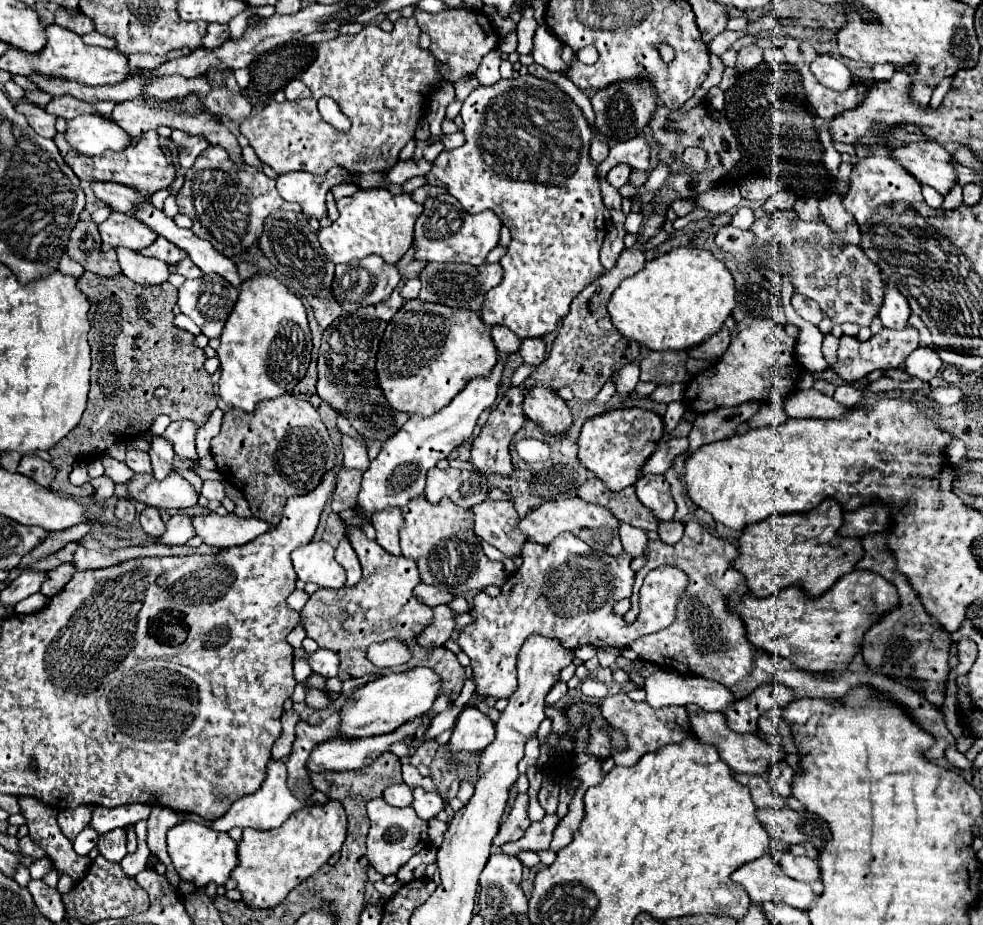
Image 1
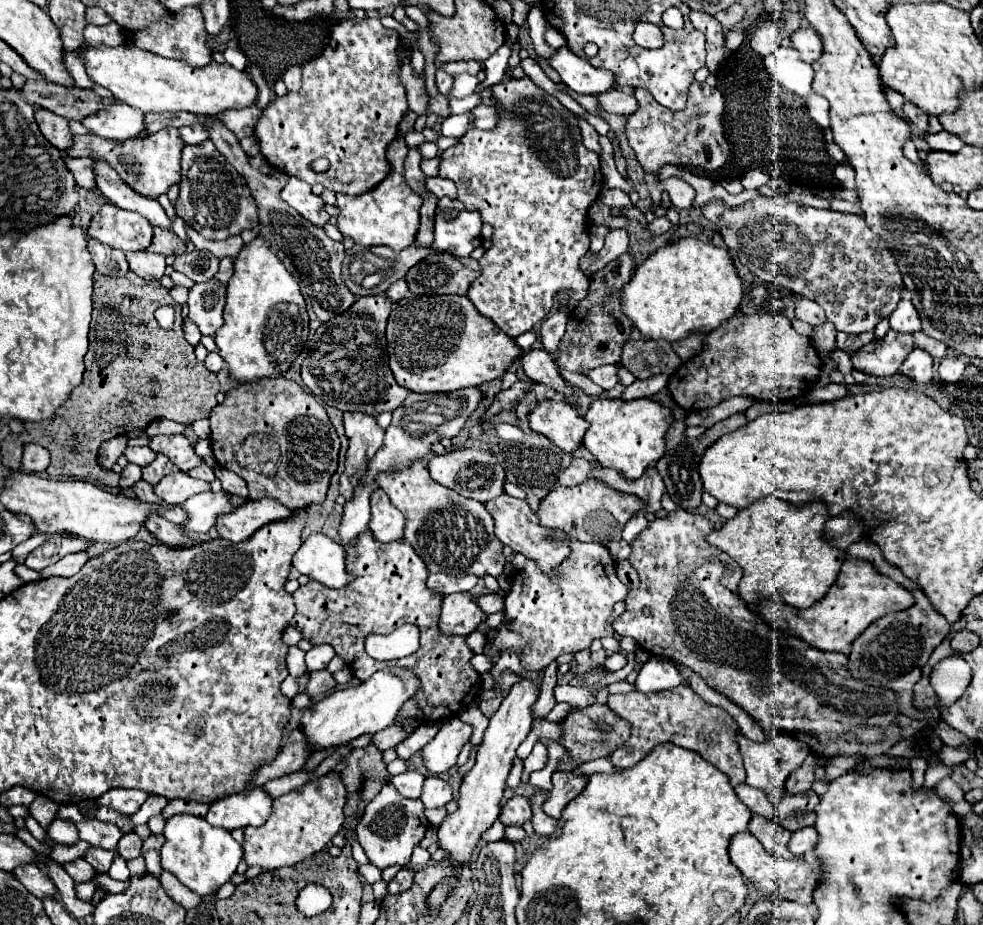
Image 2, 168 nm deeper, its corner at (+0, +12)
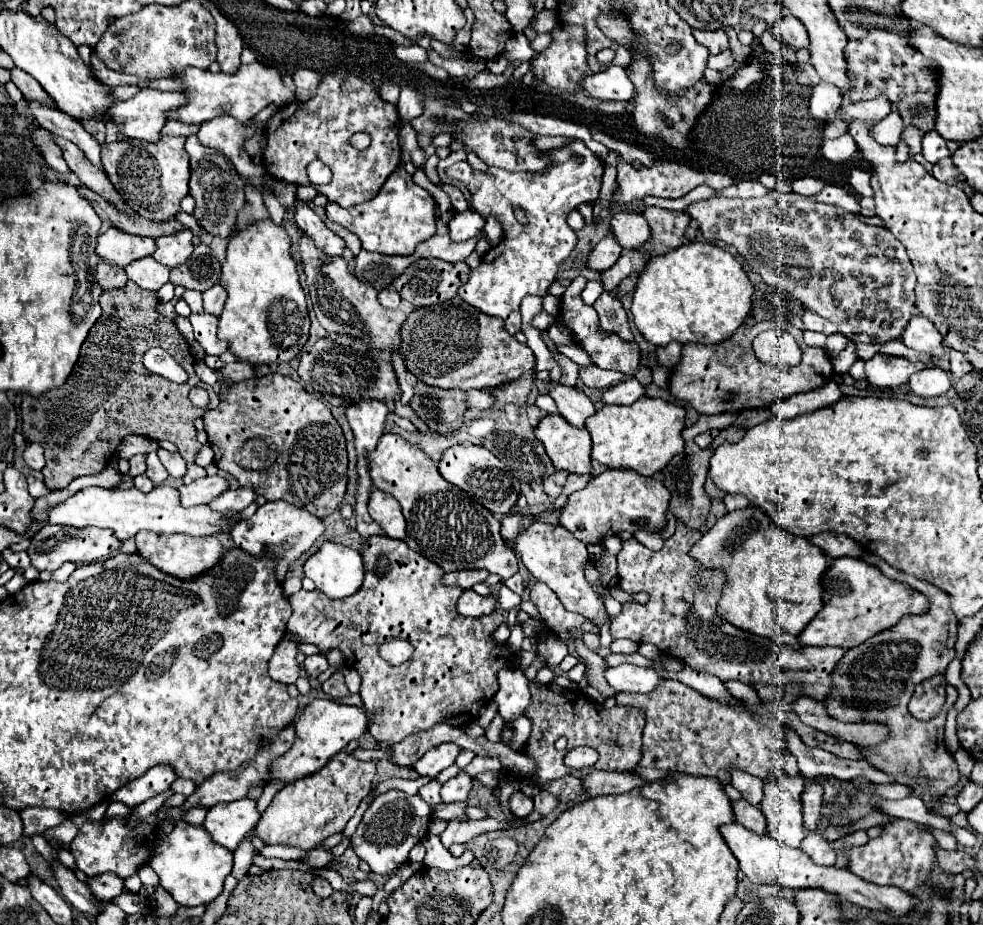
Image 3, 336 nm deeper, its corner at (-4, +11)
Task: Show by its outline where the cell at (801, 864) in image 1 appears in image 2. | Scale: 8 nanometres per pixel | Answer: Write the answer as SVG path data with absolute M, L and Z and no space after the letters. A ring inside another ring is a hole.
M752 816L750 834L756 836L770 854L780 856L780 858L784 858L784 860L796 858L796 856L788 850L790 832L784 830L780 824L776 824L776 822L772 822L772 820L764 818L764 816Z

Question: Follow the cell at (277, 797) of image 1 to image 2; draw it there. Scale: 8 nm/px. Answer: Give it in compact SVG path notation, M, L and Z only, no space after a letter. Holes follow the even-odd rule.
M252 786L232 798L212 802L206 820L212 826L226 830L246 828L248 824L264 824L272 812L274 798L264 790L264 786Z

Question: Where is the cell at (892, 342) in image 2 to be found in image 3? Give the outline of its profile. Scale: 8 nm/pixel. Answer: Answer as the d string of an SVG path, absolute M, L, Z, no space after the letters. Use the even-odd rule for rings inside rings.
M874 355L866 361L866 379L876 387L898 387L908 383L910 375L924 367L924 363L912 363L902 357Z

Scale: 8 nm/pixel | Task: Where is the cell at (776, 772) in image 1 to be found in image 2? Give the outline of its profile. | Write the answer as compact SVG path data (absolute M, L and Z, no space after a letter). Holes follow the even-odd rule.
M813 754L808 756L808 758L804 760L804 764L802 764L796 772L792 772L792 774L788 776L788 780L786 780L786 792L798 794L798 792L808 792L808 790L812 790L810 784L814 782L814 766L820 764L820 766L823 767L826 765L826 761L826 759L818 758Z

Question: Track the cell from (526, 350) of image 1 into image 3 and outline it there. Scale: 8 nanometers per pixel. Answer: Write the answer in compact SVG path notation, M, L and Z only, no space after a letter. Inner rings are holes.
M550 383L550 397L556 401L558 413L574 427L584 427L586 417L596 413L592 401L578 389Z

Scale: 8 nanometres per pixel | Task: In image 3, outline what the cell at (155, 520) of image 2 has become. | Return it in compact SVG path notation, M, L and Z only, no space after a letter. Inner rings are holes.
M140 531L136 535L136 553L146 561L150 561L162 573L172 575L180 581L192 581L192 579L198 579L202 573L210 571L212 567L216 567L226 551L216 537L190 537L180 533L152 535L150 531Z

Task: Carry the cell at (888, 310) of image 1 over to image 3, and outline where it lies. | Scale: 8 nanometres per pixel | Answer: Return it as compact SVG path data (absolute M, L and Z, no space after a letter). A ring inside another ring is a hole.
M918 315L914 317L904 335L902 335L902 343L918 353L930 355L932 359L940 359L946 353L946 347L942 343L942 335L940 331L932 325L932 321L928 321L926 317Z

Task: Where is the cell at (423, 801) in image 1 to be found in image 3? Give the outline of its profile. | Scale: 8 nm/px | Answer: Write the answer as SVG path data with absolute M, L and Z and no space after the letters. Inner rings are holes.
M460 771L456 777L448 779L448 781L442 785L442 801L444 801L444 803L466 801L470 789L472 789L472 777L468 777L464 771Z

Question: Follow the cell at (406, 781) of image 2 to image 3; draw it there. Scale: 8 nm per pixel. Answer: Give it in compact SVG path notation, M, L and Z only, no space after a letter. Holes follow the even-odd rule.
M430 781L428 785L424 785L424 787L420 789L420 797L434 807L434 805L438 805L438 803L442 801L442 799L440 799L440 787L442 787L442 785L440 785L438 781Z

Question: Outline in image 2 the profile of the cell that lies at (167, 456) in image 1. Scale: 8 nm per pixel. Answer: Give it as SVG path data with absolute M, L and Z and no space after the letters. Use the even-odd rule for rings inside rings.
M156 454L156 460L154 460L152 464L148 464L148 466L142 468L142 480L150 482L150 484L160 482L160 478L164 476L164 466L166 466L166 462L168 462L168 458L166 458L164 454Z

